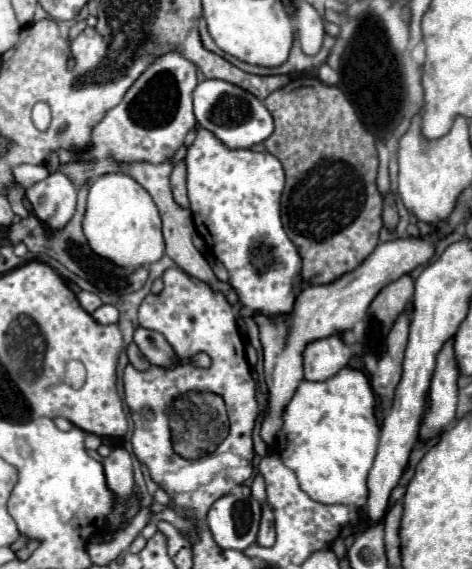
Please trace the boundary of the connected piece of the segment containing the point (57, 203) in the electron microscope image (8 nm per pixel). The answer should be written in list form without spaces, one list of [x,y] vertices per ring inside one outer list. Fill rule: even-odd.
[[[54,172],[50,174],[46,180],[38,182],[36,186],[28,188],[26,192],[26,198],[30,200],[30,204],[34,206],[34,214],[50,228],[58,230],[58,228],[64,228],[70,218],[74,216],[76,212],[76,186],[72,186],[72,180],[66,176],[66,174],[60,174],[60,172]]]

